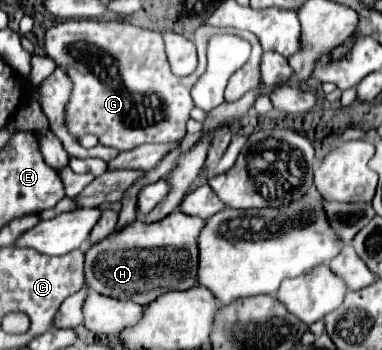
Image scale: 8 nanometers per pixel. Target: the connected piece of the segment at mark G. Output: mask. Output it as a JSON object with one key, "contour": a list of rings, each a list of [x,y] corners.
{"contour":[[[67,20],[49,28],[45,34],[45,52],[73,78],[69,128],[75,138],[91,132],[99,136],[99,144],[117,148],[119,152],[147,142],[179,142],[185,136],[185,124],[193,108],[189,90],[205,70],[205,46],[213,32],[219,32],[219,28],[201,26],[195,32],[199,66],[191,76],[179,78],[167,64],[163,38],[157,30],[145,30],[129,22],[99,20]]]}

